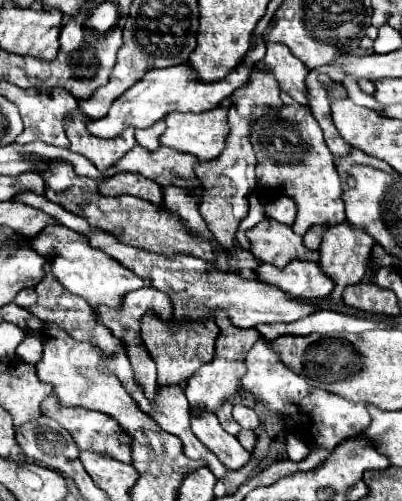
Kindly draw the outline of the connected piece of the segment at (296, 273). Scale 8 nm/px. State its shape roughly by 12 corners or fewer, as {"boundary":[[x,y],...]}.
{"boundary":[[315,262],[257,264],[255,280],[295,300],[325,298],[333,282]]}

